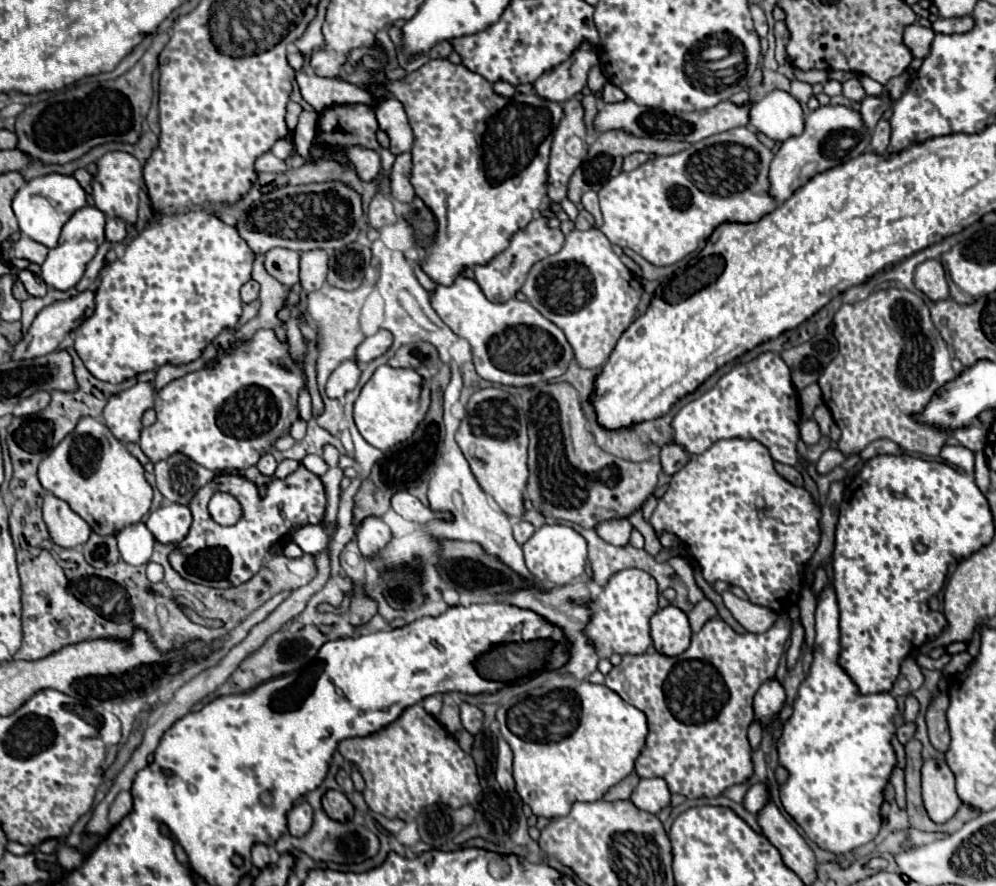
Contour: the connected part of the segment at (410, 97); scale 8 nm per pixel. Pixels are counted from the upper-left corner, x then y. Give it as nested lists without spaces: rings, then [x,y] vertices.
[[[361,48],[361,50],[353,50],[351,54],[351,64],[353,64],[353,72],[349,74],[347,82],[351,84],[357,84],[357,86],[377,86],[377,88],[383,88],[385,92],[389,92],[393,98],[397,98],[403,106],[405,106],[405,112],[409,116],[409,124],[413,128],[413,134],[415,134],[415,142],[413,142],[413,174],[411,174],[411,184],[415,188],[415,194],[417,198],[421,198],[425,202],[425,206],[433,212],[435,216],[435,222],[437,222],[437,232],[435,232],[435,242],[429,246],[429,252],[425,252],[425,256],[421,258],[421,268],[423,272],[435,282],[435,284],[441,284],[441,286],[451,286],[455,282],[455,278],[459,274],[463,274],[465,268],[473,268],[477,264],[489,264],[491,258],[495,258],[501,250],[505,250],[509,246],[509,238],[521,230],[521,226],[525,226],[525,222],[531,222],[531,218],[537,214],[537,210],[541,208],[543,204],[543,198],[545,198],[545,170],[547,170],[547,164],[549,164],[549,148],[551,148],[551,142],[553,142],[553,130],[557,128],[557,122],[561,120],[561,104],[557,102],[545,102],[545,98],[537,98],[537,94],[515,94],[513,98],[501,98],[493,92],[493,86],[479,74],[467,70],[463,64],[453,64],[449,60],[429,60],[427,64],[423,64],[419,70],[407,74],[403,80],[397,80],[397,82],[391,82],[391,84],[381,84],[379,80],[375,80],[375,76],[363,68],[361,64],[361,58],[363,58],[363,52],[371,52],[369,48]]]

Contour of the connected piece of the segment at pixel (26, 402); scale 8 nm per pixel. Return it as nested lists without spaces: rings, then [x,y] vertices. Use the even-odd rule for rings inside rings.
[[[33,394],[29,398],[23,398],[15,410],[13,410],[13,416],[15,418],[21,418],[21,416],[35,416],[39,414],[47,404],[49,404],[51,396],[49,394]]]

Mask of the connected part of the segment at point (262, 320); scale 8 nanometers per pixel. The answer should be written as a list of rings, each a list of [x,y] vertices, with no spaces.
[[[257,256],[255,264],[253,264],[253,278],[261,284],[261,294],[259,294],[261,310],[259,310],[257,318],[253,318],[251,322],[247,322],[245,326],[235,330],[235,338],[249,340],[257,330],[269,328],[275,332],[277,340],[285,344],[285,340],[287,340],[285,322],[281,322],[277,318],[277,312],[287,308],[287,288],[281,282],[277,282],[273,276],[267,274],[267,270],[263,268],[263,256]]]

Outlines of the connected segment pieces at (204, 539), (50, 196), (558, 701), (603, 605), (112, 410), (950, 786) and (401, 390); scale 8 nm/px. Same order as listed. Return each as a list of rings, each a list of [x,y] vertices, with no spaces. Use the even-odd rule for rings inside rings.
[[[303,464],[283,480],[273,480],[267,486],[265,496],[257,492],[257,486],[243,476],[221,474],[205,484],[189,502],[193,506],[193,526],[185,540],[181,540],[169,554],[171,568],[193,584],[211,588],[233,588],[253,578],[269,548],[285,538],[287,532],[305,524],[319,524],[325,514],[325,488],[319,476],[309,472]],[[215,492],[229,492],[241,502],[243,516],[235,526],[217,526],[209,516],[207,502]]]
[[[47,174],[47,176],[29,180],[23,188],[17,190],[17,194],[13,198],[13,212],[17,216],[19,230],[25,236],[29,236],[31,240],[35,240],[47,248],[55,248],[63,224],[73,216],[73,212],[77,212],[85,204],[87,204],[87,194],[73,176]]]
[[[553,682],[549,684],[543,684],[539,688],[535,688],[533,694],[529,696],[523,696],[523,698],[515,698],[513,702],[509,704],[503,704],[499,706],[497,710],[497,722],[499,722],[499,728],[501,728],[501,734],[503,738],[507,740],[507,744],[511,746],[513,750],[513,778],[515,778],[515,784],[517,784],[517,794],[521,796],[521,800],[525,804],[529,804],[529,808],[533,810],[535,816],[545,816],[545,818],[557,818],[557,816],[565,816],[569,814],[571,810],[571,804],[581,800],[581,802],[593,802],[593,800],[601,800],[603,794],[615,786],[617,782],[621,782],[625,776],[629,776],[635,768],[635,760],[641,752],[641,748],[645,746],[645,738],[647,738],[647,718],[641,710],[637,710],[635,706],[627,704],[617,692],[609,690],[607,686],[599,686],[599,684],[593,684],[593,682],[581,682],[581,684],[563,684],[563,686],[555,686]]]
[[[637,568],[619,570],[609,578],[603,592],[595,600],[587,602],[591,608],[591,618],[585,624],[583,632],[589,644],[601,658],[609,658],[611,654],[643,654],[651,644],[649,618],[659,610],[657,600],[659,592],[653,576]]]
[[[139,382],[137,386],[115,394],[107,402],[103,412],[105,426],[119,442],[139,442],[139,432],[143,428],[141,416],[147,408],[153,406],[153,394],[155,390],[151,384]]]
[[[941,758],[927,760],[921,774],[925,810],[933,822],[945,824],[961,806],[961,800],[955,792],[955,776]]]
[[[379,366],[355,400],[355,424],[361,436],[379,450],[387,450],[409,438],[429,410],[429,392],[423,392],[423,386],[421,376],[409,368]]]

